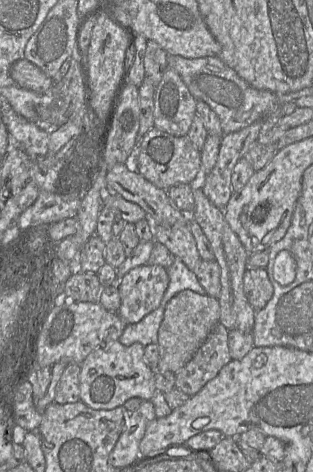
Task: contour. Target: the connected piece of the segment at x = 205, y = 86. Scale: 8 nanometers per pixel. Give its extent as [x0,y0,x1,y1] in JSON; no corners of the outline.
[167,55,281,134]

